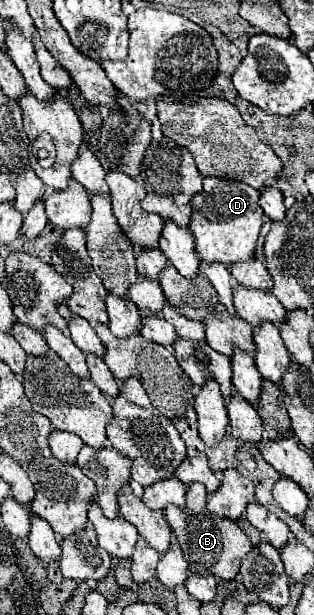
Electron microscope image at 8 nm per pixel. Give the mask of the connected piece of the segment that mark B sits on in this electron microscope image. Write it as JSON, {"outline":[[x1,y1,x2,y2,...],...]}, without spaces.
{"outline":[[190,484,186,490,184,510,170,506,168,510,164,510,164,514,166,514,168,524,176,532,178,544,180,544,184,558,188,560,188,566,194,574,200,574,200,576,214,574,216,578,232,580,238,574,240,560,252,550,252,544,234,520,222,518,222,516,212,516,208,512,206,496,208,496,208,492,206,492,204,484]]}

